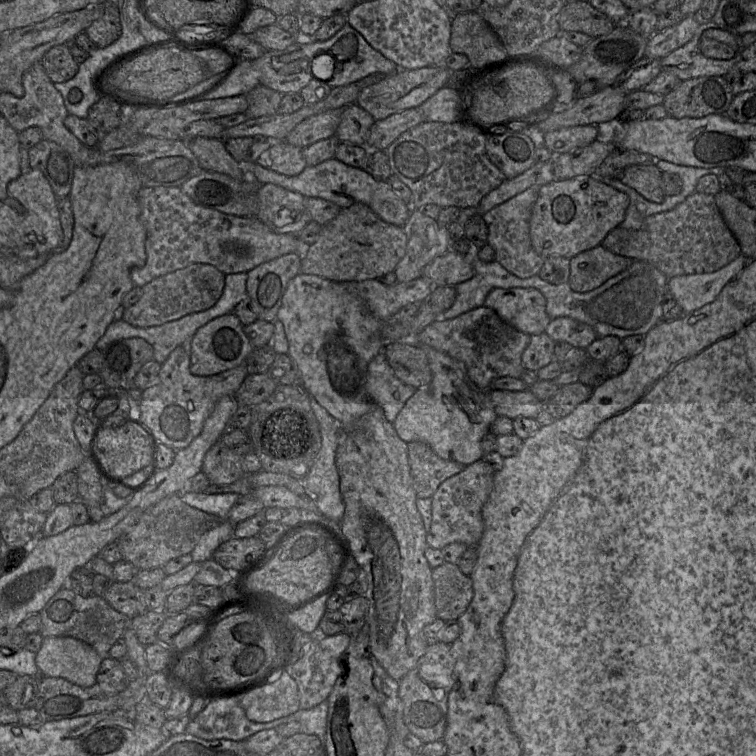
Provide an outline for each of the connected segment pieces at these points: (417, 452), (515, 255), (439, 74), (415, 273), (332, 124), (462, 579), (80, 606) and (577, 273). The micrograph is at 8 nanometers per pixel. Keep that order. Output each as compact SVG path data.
M407 443L410 476L417 498L432 498L448 478L462 472L465 465L440 458L426 443Z
M539 187L528 188L482 215L488 227L487 243L496 253L495 261L519 278L538 275L545 260L536 253L530 238L532 209L538 194Z
M428 66L412 70L397 69L381 81L363 88L355 103L369 113L374 121L382 120L405 109L419 107L446 86L451 72L444 66Z
M411 209L402 228L407 236L407 247L405 255L394 269L399 283L421 277L425 266L449 251L451 246L447 226L423 215L418 209Z
M332 109L310 116L287 135L285 141L298 148L305 148L317 141L333 137L341 120L342 109Z
M447 563L432 569L437 618L457 620L473 599L473 582L456 564Z
M63 587L40 611L39 634L45 637L72 637L90 645L103 659L114 642L121 638L129 627L129 618L115 610L103 597L92 595L82 597L71 589Z
M599 245L570 259L569 286L574 292L590 292L627 269L631 262Z

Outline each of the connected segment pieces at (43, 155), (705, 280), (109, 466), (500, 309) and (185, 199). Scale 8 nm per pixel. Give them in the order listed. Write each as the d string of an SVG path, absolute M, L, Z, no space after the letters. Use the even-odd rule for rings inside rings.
M42 139L28 155L31 168L44 174L57 199L69 196L75 168L69 153L57 143Z
M733 260L712 273L675 276L668 279L667 289L681 306L684 314L689 314L713 302L722 289L745 267L745 265L735 265Z
M136 425L103 429L94 445L95 455L108 476L126 481L148 464L150 440Z
M495 288L487 295L484 306L493 309L506 323L530 336L546 333L551 321L546 312L546 297L535 288Z
M155 186L155 187L142 187L138 192L138 202L140 205L140 220L146 229L146 241L145 241L145 251L146 251L146 261L141 268L133 268L130 273L131 280L134 286L142 287L143 285L149 283L153 279L165 275L170 272L174 272L179 269L183 269L189 264L192 263L205 263L210 264L217 268L223 274L234 274L234 273L247 273L254 267L270 261L272 259L278 258L282 255L289 253L303 254L304 247L302 242L299 240L297 234L282 234L277 233L262 223L256 216L240 217L230 214L225 214L217 210L210 208L205 208L200 205L195 204L186 194L184 194L179 187L164 187L164 186Z

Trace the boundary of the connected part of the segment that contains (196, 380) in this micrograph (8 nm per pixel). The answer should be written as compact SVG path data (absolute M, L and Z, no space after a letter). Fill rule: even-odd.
M189 344L176 347L161 364L157 381L142 391L138 405L138 419L144 423L159 441L174 451L187 447L197 437L215 404L223 396L233 396L247 375L245 361L232 369L211 376L196 376L190 373Z

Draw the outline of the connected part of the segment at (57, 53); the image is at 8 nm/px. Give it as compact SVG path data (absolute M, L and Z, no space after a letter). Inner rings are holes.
M67 44L52 47L40 63L53 83L63 83L72 79L79 65L72 57Z

